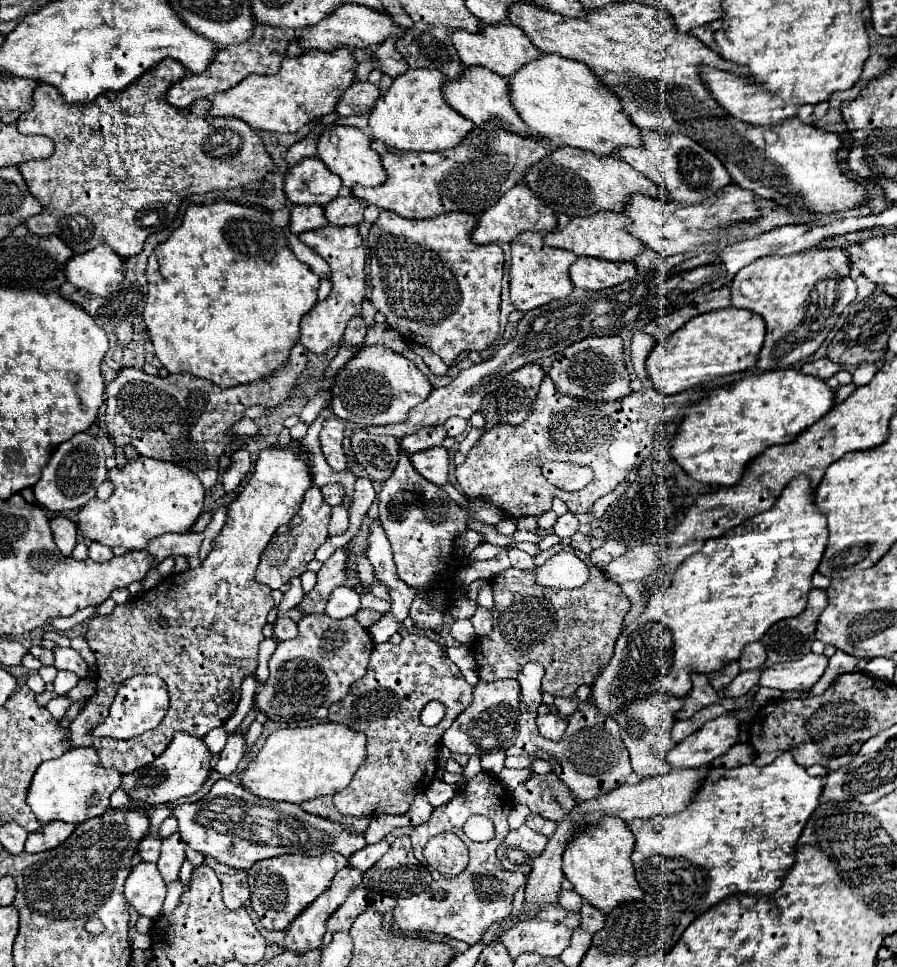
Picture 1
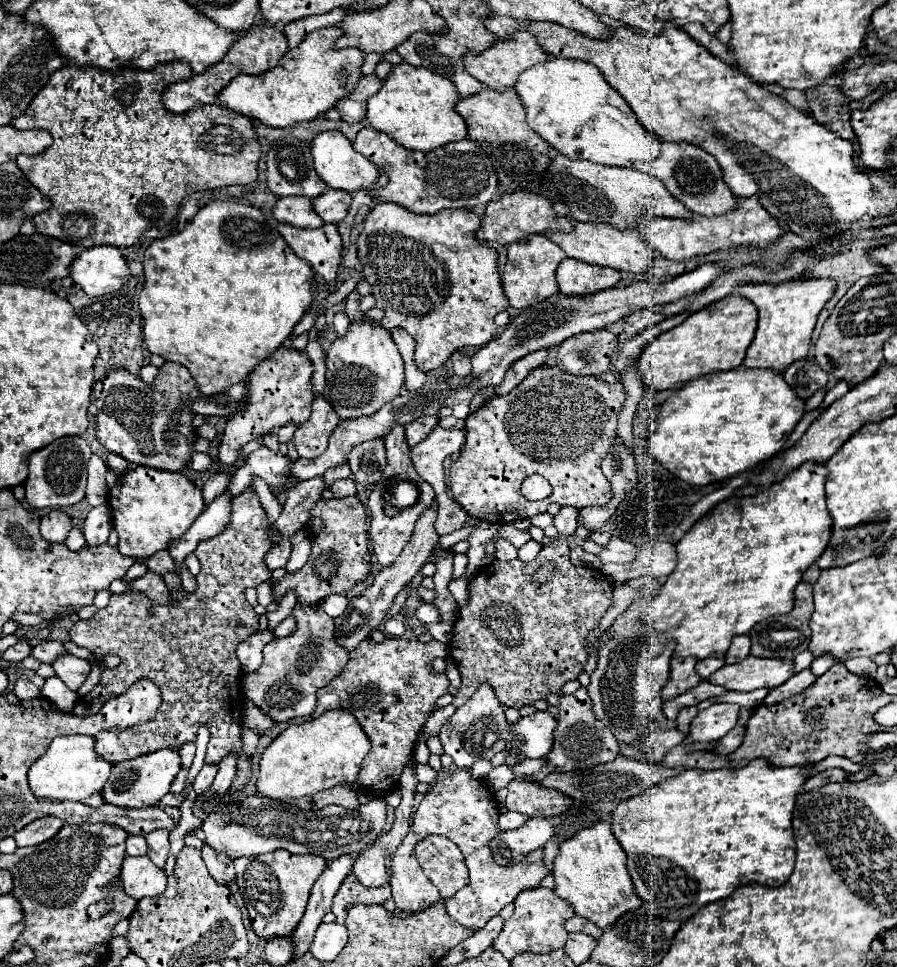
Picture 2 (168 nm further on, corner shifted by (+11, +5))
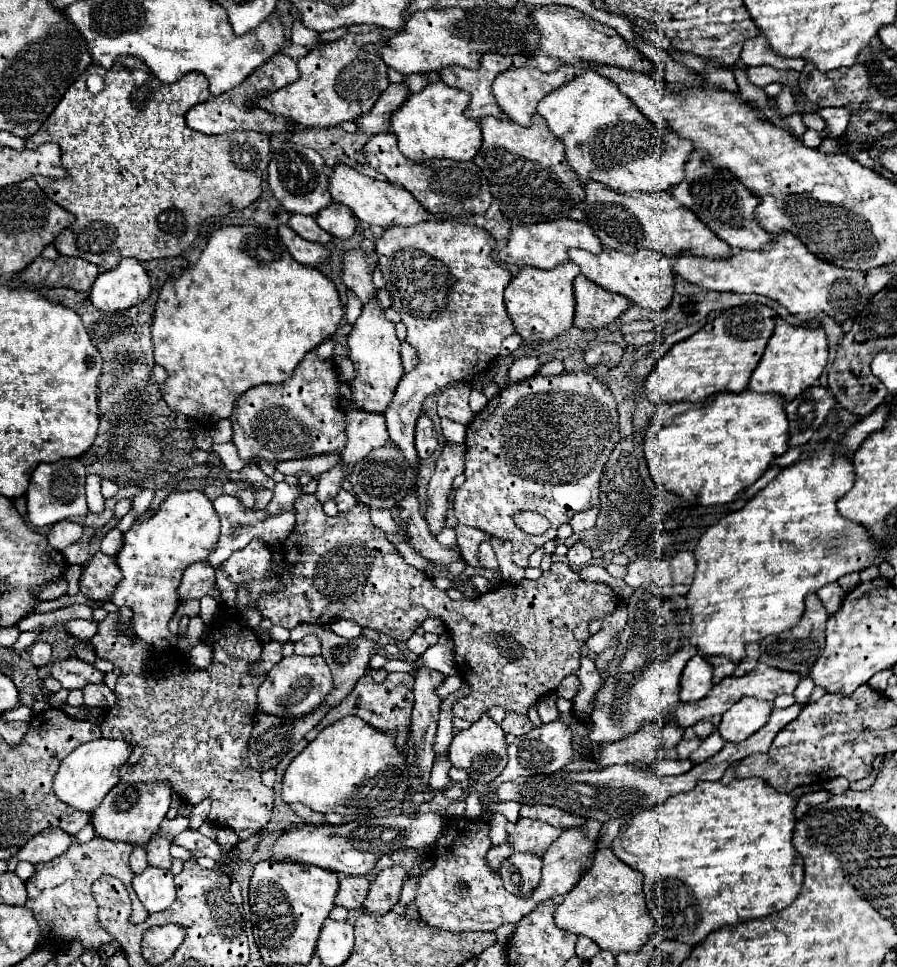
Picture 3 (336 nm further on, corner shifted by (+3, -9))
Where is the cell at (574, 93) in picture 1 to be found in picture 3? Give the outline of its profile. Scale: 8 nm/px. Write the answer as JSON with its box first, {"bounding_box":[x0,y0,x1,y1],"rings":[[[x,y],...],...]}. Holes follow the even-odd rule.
{"bounding_box":[538,69,694,193],"rings":[[[592,69],[546,95],[538,113],[566,145],[566,159],[580,181],[592,179],[620,193],[666,193],[686,177],[684,165],[694,145],[668,125],[660,129],[650,123],[614,81]]]}

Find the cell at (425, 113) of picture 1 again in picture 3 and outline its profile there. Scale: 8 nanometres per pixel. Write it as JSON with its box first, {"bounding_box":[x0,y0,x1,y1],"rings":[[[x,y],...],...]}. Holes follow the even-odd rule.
{"bounding_box":[390,81,482,161],"rings":[[[444,81],[430,83],[424,91],[412,93],[408,101],[392,115],[390,131],[398,137],[400,151],[412,161],[428,161],[434,157],[472,161],[482,145],[480,123],[466,119],[464,109],[470,103],[470,93],[450,87]]]}

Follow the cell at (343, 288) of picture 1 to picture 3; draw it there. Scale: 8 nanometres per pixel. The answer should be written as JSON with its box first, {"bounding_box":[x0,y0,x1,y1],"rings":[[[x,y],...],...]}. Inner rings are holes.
{"bounding_box":[278,225,328,267],"rings":[[[280,225],[280,227],[278,227],[278,235],[282,237],[284,245],[288,247],[288,251],[292,253],[292,257],[294,257],[298,263],[304,263],[304,265],[308,265],[308,267],[318,267],[318,263],[328,257],[326,249],[324,249],[322,245],[302,239],[302,237],[300,237],[298,233],[294,233],[288,225]]]}

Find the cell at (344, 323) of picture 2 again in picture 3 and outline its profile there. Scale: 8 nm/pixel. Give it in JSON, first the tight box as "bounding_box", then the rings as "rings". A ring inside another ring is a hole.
{"bounding_box":[346,289,362,325],"rings":[[[348,289],[348,291],[346,291],[346,321],[352,325],[352,323],[358,319],[360,311],[362,311],[360,299]]]}

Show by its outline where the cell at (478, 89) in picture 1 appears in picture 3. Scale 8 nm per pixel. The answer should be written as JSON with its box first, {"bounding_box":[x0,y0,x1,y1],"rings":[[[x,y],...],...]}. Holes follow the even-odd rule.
{"bounding_box":[474,113,584,225],"rings":[[[538,113],[532,117],[530,127],[522,127],[514,121],[500,121],[496,117],[484,117],[480,127],[484,141],[474,163],[486,173],[490,191],[500,203],[502,215],[512,225],[564,219],[584,201],[582,183],[566,161],[562,141],[554,137]]]}

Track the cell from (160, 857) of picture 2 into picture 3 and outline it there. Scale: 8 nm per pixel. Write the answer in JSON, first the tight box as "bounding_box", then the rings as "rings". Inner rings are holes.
{"bounding_box":[146,817,188,869],"rings":[[[176,817],[176,819],[164,819],[162,827],[158,829],[158,833],[154,835],[154,839],[150,839],[150,843],[146,845],[146,853],[148,853],[148,863],[154,867],[162,867],[162,869],[170,869],[170,843],[174,839],[174,835],[178,835],[180,831],[188,829],[188,819],[186,817]]]}

